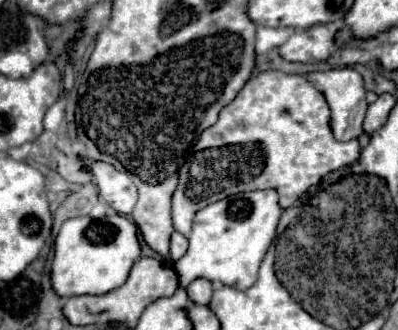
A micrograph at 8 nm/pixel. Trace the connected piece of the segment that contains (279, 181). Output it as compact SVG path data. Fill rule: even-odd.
M267 71L259 73L255 79L249 79L239 91L239 95L227 107L223 107L223 111L219 113L219 121L207 131L203 131L203 135L195 143L191 163L185 163L179 169L179 185L173 195L171 213L175 231L187 237L191 233L193 217L199 209L243 191L275 189L279 195L279 207L287 209L295 205L295 201L311 185L317 185L323 175L353 165L359 159L361 147L357 139L347 143L335 141L329 127L329 115L329 105L323 93L317 91L313 83L309 83L305 77L287 75L281 71Z

